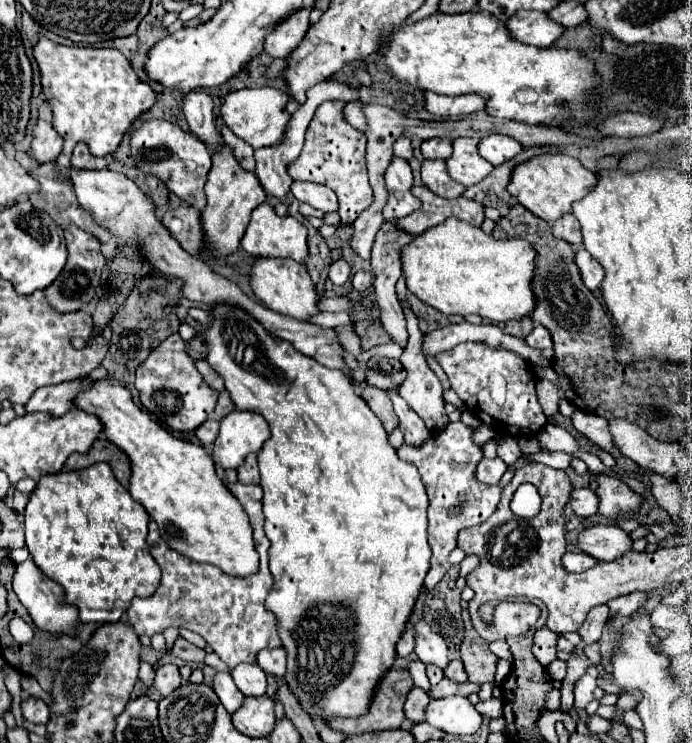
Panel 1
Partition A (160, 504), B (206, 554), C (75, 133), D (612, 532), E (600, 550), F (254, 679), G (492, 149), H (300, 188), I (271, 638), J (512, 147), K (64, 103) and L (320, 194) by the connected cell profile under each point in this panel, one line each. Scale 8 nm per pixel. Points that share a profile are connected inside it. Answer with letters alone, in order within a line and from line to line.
A B
C K
D E
F
G J
H L
I

